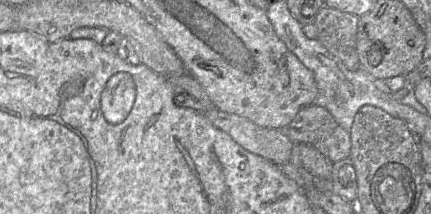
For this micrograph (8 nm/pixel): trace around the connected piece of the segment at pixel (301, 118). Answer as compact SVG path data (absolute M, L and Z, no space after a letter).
M312 104L303 107L291 122L280 130L293 143L311 145L333 163L350 155L349 132L321 106Z

